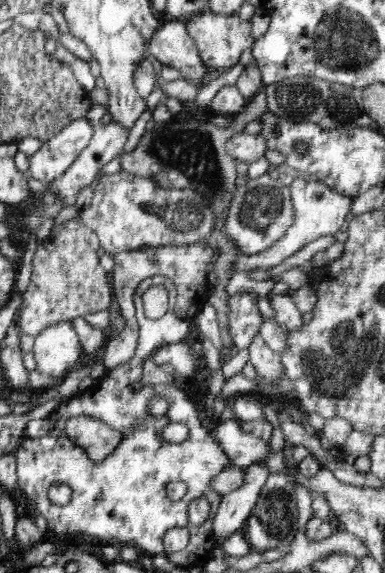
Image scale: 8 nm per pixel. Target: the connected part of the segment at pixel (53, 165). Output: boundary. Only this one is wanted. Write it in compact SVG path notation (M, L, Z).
M86 118L75 120L63 128L55 137L44 142L29 159L32 179L38 179L44 184L58 179L89 145L92 135L94 129Z

